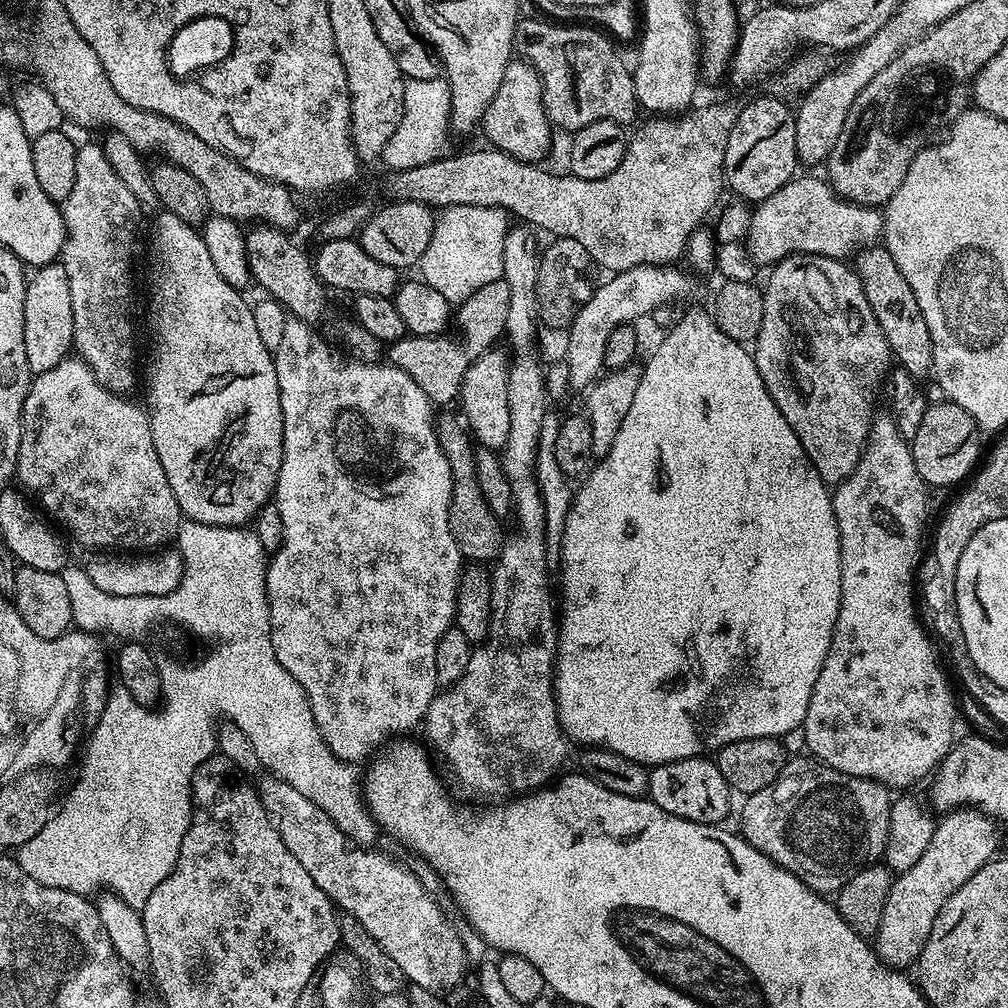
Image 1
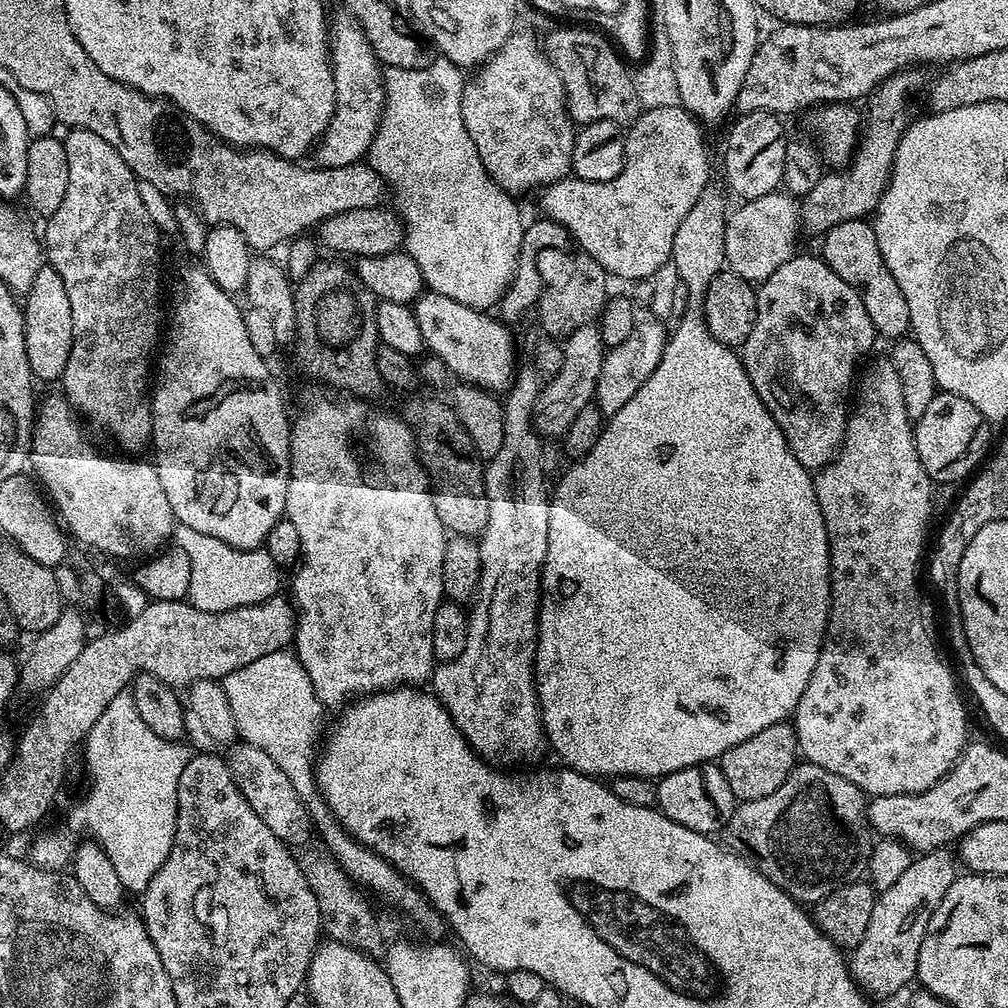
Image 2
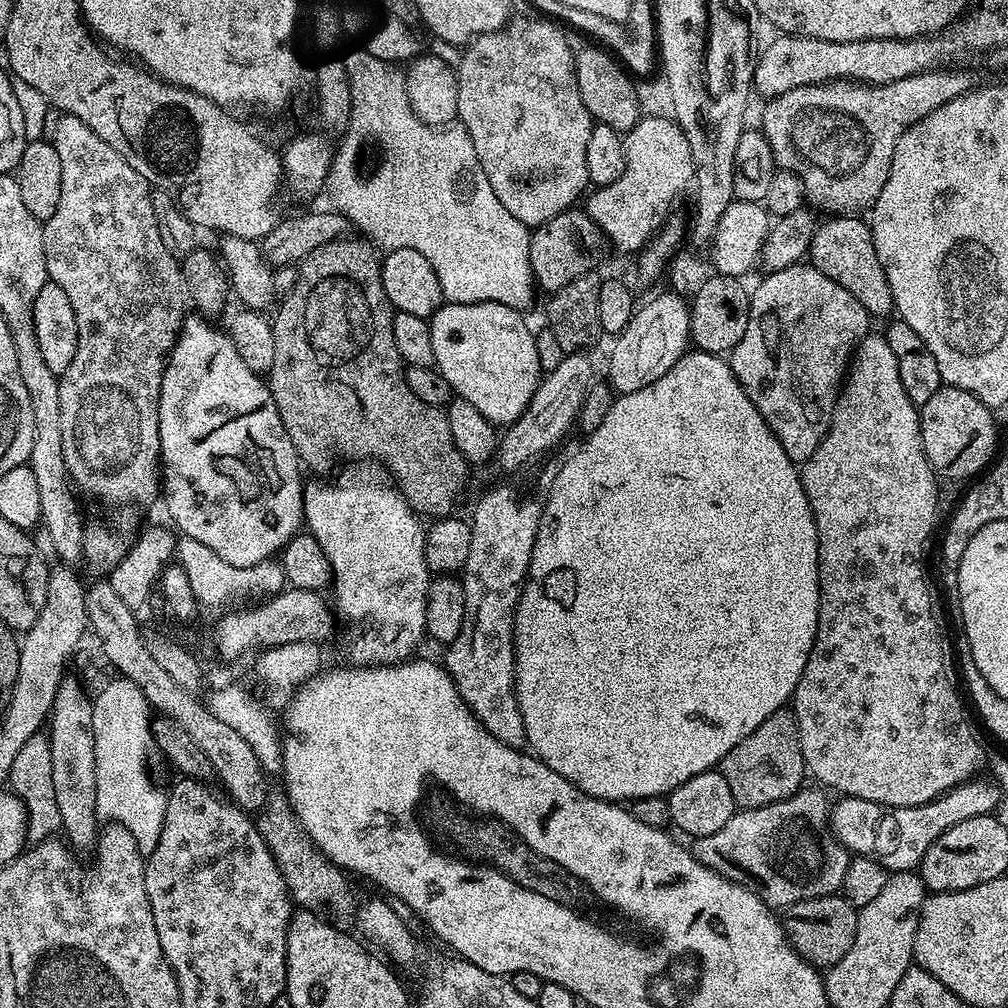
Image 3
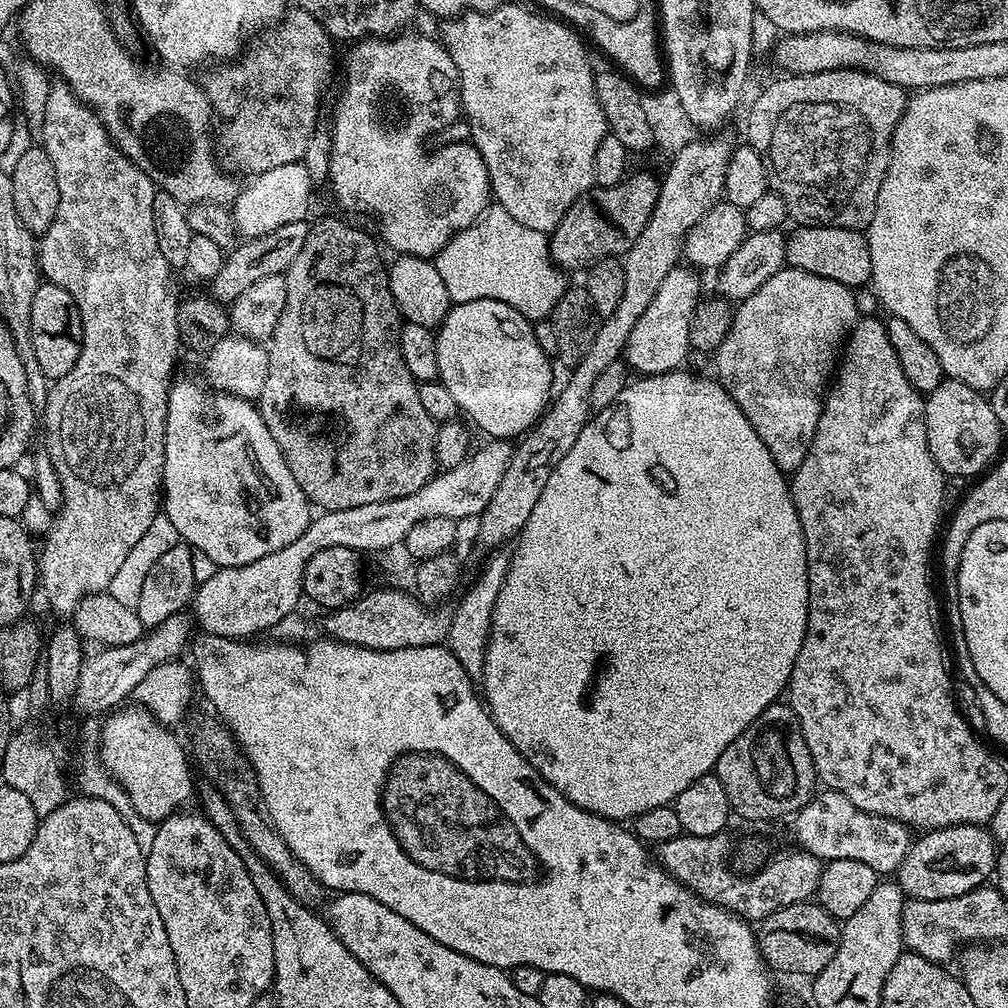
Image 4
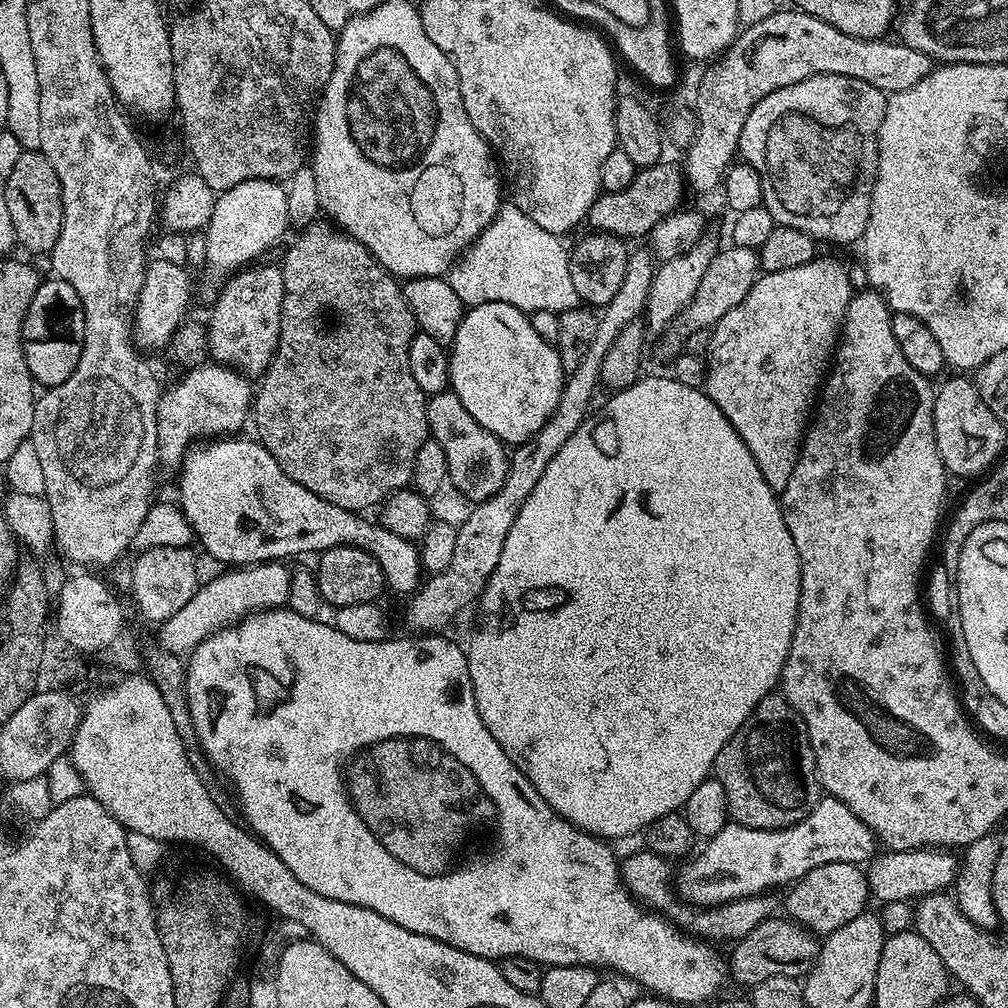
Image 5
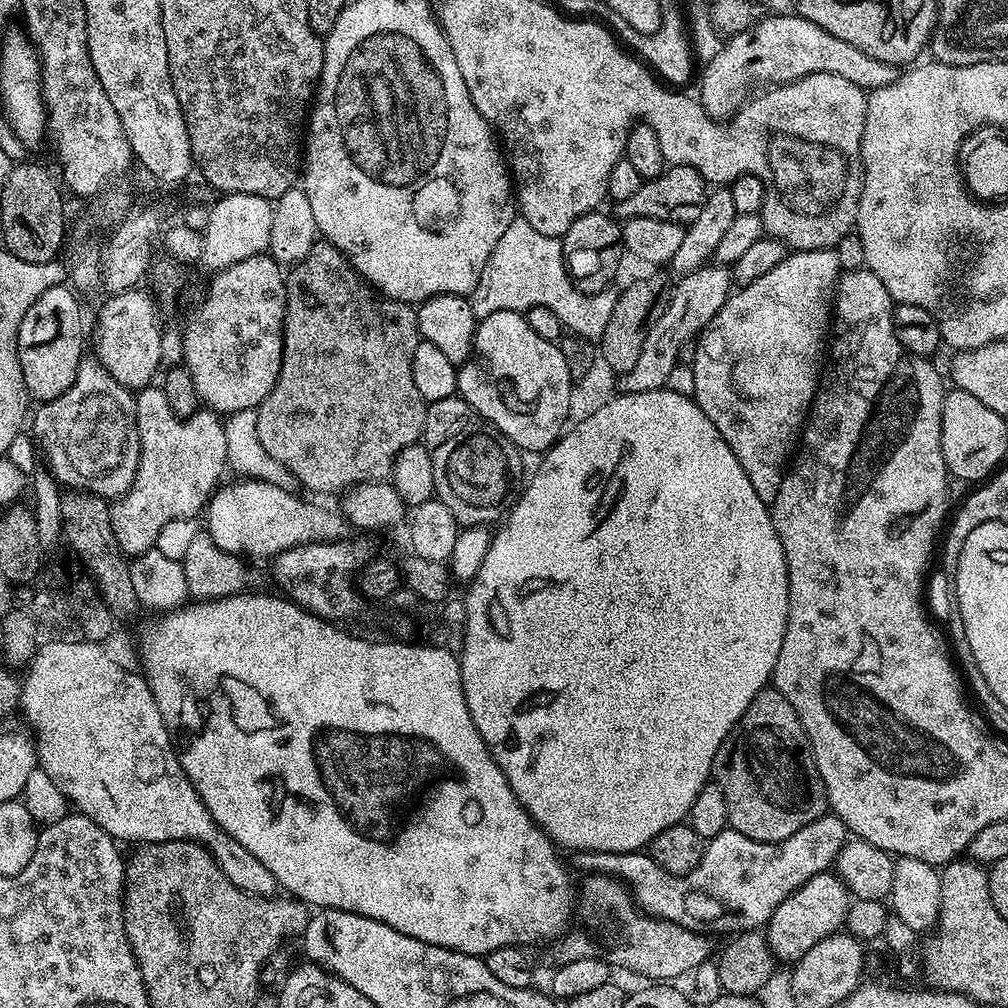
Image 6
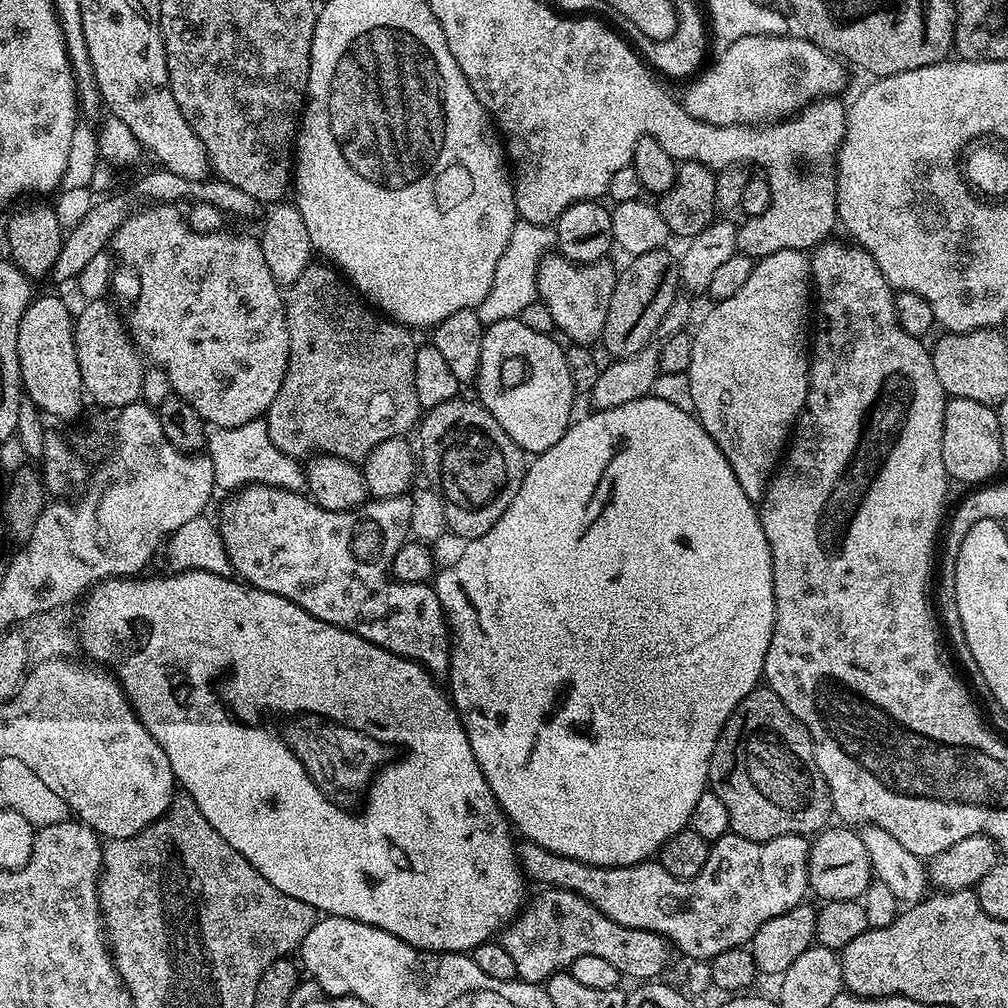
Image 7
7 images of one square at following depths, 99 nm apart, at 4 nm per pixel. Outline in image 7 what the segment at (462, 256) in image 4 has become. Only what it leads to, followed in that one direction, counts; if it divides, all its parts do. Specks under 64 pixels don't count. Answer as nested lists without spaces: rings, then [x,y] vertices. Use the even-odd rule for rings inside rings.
[[[517,219],[510,234],[510,242],[506,242],[506,250],[502,250],[502,258],[498,258],[498,270],[494,270],[490,294],[486,294],[486,298],[482,298],[480,305],[474,309],[485,326],[519,317],[520,312],[526,310],[532,300],[537,299],[536,271],[553,244],[554,232],[551,227]]]

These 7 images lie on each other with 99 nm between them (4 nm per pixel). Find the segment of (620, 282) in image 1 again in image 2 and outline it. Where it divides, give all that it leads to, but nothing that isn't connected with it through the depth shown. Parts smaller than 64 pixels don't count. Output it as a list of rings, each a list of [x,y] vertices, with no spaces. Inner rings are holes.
[[[592,324],[580,327],[565,339],[563,345],[562,367],[554,378],[548,380],[541,387],[532,415],[532,424],[544,438],[548,438],[548,436],[563,437],[565,430],[569,428],[571,422],[574,422],[574,417],[579,410],[593,401],[606,351],[599,329]]]

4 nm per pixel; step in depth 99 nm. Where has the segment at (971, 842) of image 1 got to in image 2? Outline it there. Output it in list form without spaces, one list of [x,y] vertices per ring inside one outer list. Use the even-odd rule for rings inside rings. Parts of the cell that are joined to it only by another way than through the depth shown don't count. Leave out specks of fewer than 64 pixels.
[[[939,848],[917,855],[898,882],[877,895],[870,926],[866,926],[866,938],[850,952],[850,975],[869,997],[892,996],[916,980],[918,950],[926,926],[930,926],[938,902],[946,898],[946,890],[958,875],[957,857],[950,853],[948,848]]]

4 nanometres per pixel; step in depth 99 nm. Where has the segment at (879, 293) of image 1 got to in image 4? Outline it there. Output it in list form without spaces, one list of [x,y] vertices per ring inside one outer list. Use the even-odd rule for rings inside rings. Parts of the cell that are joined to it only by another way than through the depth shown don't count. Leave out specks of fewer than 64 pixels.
[[[810,224],[795,229],[793,236],[787,237],[788,245],[784,255],[787,267],[806,270],[822,278],[834,278],[846,287],[859,290],[872,278],[870,246],[863,231],[854,228],[831,228],[821,224]]]

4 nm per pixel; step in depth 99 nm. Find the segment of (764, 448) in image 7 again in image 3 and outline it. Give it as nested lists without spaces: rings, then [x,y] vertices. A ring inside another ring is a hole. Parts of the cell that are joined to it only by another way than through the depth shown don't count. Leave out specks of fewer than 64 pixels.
[[[801,262],[794,266],[786,266],[786,270],[769,272],[763,278],[765,280],[756,289],[754,287],[751,289],[749,326],[746,327],[745,337],[731,351],[730,363],[742,390],[746,390],[746,394],[750,398],[750,402],[754,402],[758,414],[762,414],[762,418],[770,426],[772,433],[782,442],[782,450],[786,450],[786,454],[791,460],[803,462],[814,454],[814,450],[818,450],[818,446],[830,430],[830,422],[836,409],[836,400],[840,397],[840,390],[846,379],[852,354],[860,341],[869,335],[868,323],[870,323],[870,317],[867,310],[862,306],[862,302],[858,302],[858,298],[854,298],[854,294],[850,294],[850,290],[842,290],[842,286],[838,286],[838,282],[826,278],[826,274],[822,274],[818,269],[813,268],[811,263]]]

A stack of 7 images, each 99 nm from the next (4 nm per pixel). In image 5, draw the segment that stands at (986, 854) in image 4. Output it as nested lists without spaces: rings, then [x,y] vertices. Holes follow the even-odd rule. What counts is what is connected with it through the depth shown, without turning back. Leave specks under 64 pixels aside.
[[[915,848],[914,850],[881,851],[866,864],[868,891],[880,899],[881,905],[903,900],[915,902],[921,896],[951,889],[960,872],[960,860],[957,853],[943,848]]]

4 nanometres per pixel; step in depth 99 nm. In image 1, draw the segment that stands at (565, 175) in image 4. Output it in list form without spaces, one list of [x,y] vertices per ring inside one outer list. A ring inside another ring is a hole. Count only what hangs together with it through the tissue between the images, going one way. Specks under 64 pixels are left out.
[[[513,59],[506,66],[506,74],[502,78],[502,86],[498,86],[498,94],[486,106],[482,121],[482,133],[489,145],[500,152],[510,154],[527,164],[543,161],[548,147],[552,144],[554,129],[544,109],[544,95],[540,76],[531,64],[523,59]]]

